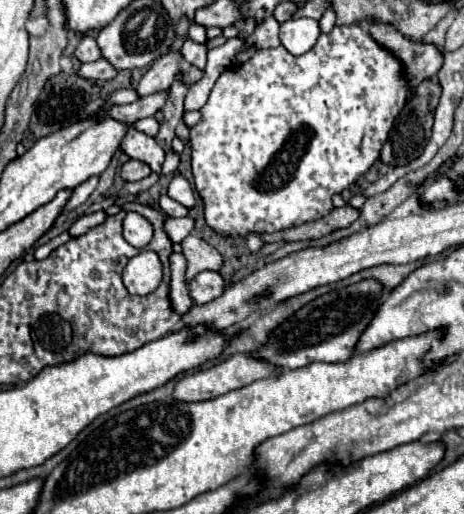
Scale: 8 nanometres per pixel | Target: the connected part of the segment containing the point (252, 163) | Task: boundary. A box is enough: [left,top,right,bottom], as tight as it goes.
[189,24,413,238]

